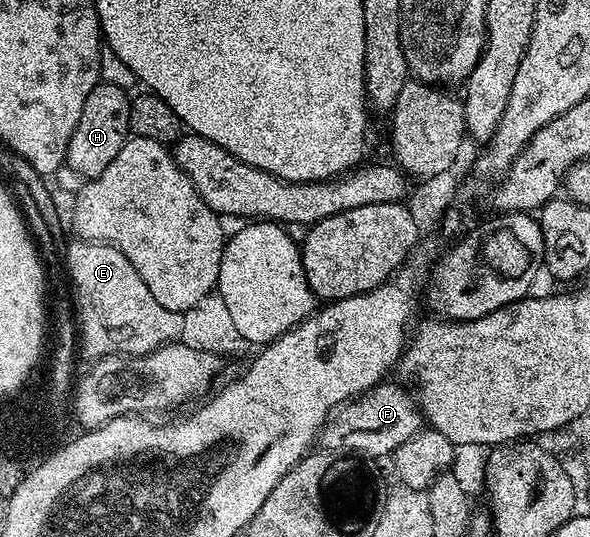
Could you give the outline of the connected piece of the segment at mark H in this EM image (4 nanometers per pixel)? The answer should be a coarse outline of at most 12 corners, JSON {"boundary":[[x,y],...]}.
{"boundary":[[99,82],[75,125],[65,164],[103,174],[129,139],[126,89]]}

